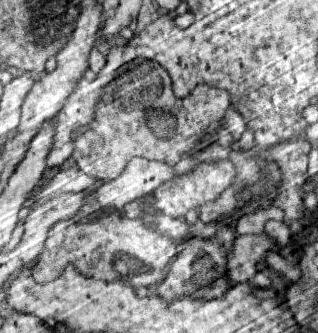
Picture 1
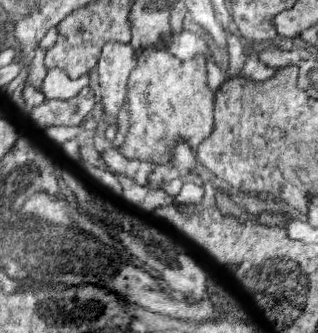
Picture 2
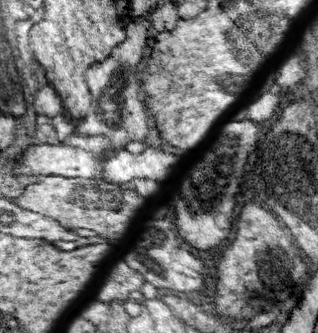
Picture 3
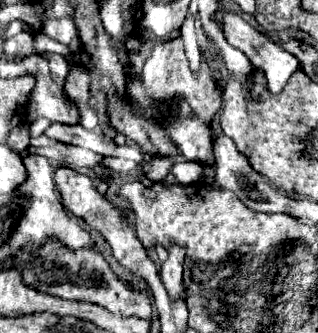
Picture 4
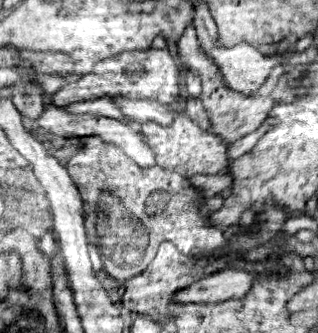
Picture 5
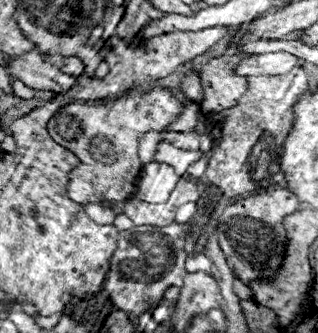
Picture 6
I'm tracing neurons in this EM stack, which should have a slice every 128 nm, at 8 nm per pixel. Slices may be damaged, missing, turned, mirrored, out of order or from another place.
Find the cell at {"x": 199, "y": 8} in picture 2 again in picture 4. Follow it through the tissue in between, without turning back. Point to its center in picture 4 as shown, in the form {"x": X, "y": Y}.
{"x": 278, "y": 65}

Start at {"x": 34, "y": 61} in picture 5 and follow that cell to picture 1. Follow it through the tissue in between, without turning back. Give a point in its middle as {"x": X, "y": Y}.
{"x": 110, "y": 247}

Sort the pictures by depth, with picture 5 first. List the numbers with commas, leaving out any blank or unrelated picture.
5, 1, 6, 3, 2, 4

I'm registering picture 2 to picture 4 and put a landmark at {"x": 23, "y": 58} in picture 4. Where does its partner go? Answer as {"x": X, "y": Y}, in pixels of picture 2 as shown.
{"x": 16, "y": 79}

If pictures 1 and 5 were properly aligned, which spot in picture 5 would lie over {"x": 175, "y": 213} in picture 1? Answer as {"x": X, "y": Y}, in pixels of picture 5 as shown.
{"x": 177, "y": 128}

